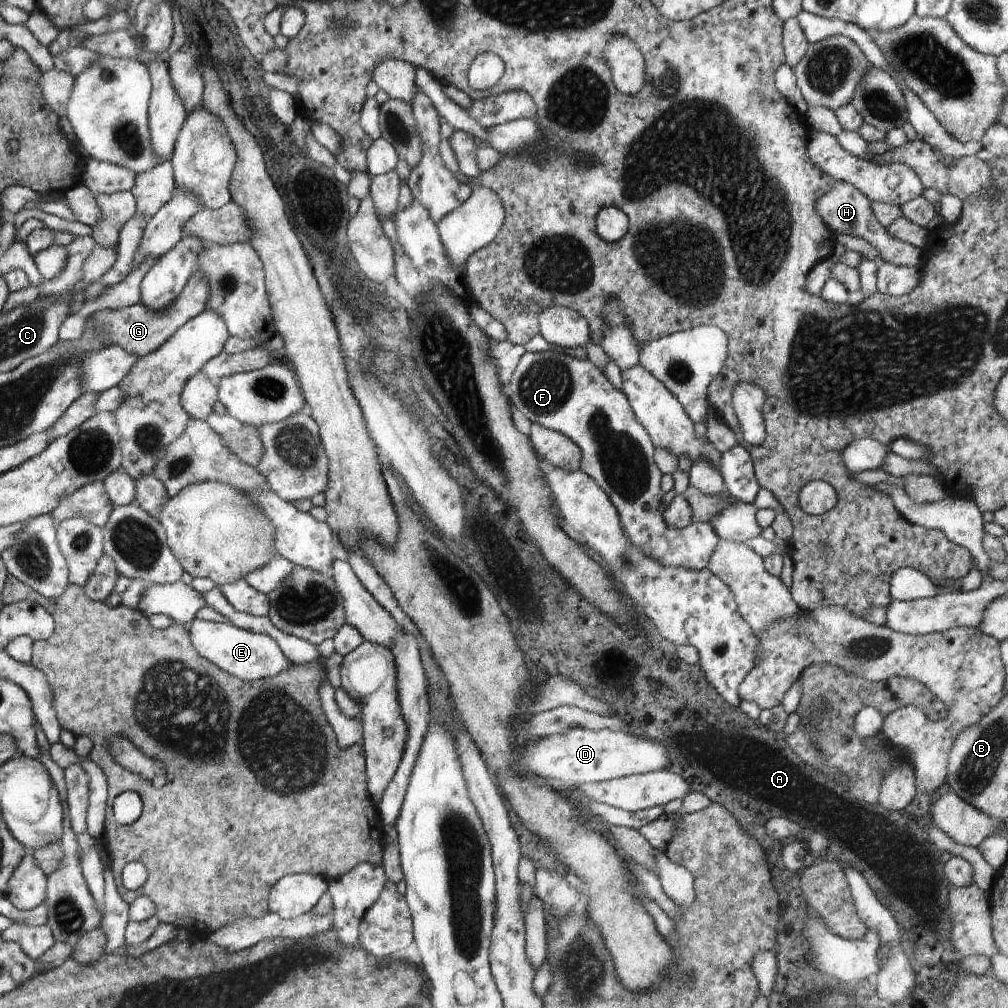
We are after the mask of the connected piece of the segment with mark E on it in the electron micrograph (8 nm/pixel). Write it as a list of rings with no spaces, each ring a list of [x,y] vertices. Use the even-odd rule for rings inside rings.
[[[194,618],[187,626],[190,633],[190,642],[200,656],[213,662],[218,668],[228,674],[240,678],[242,681],[254,682],[264,677],[276,676],[282,670],[288,670],[292,664],[275,640],[265,634],[246,632],[236,628],[232,623],[215,623],[212,621]]]

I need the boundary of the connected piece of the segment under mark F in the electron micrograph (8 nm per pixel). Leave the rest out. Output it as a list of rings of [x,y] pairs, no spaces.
[[[526,351],[505,391],[516,411],[534,424],[568,436],[580,448],[580,470],[592,478],[614,504],[622,530],[634,548],[664,568],[708,568],[719,539],[714,528],[708,522],[701,522],[678,530],[664,522],[662,496],[665,492],[660,488],[663,474],[653,459],[652,439],[636,420],[626,395],[614,388],[590,359],[572,358],[560,352]]]

